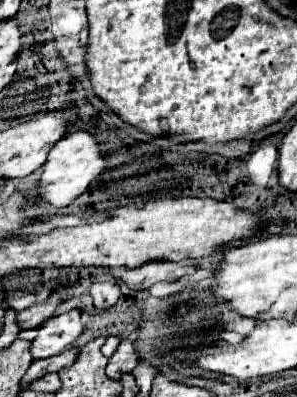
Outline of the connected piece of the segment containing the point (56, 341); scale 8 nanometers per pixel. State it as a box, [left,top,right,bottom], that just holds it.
[31,309,83,359]

